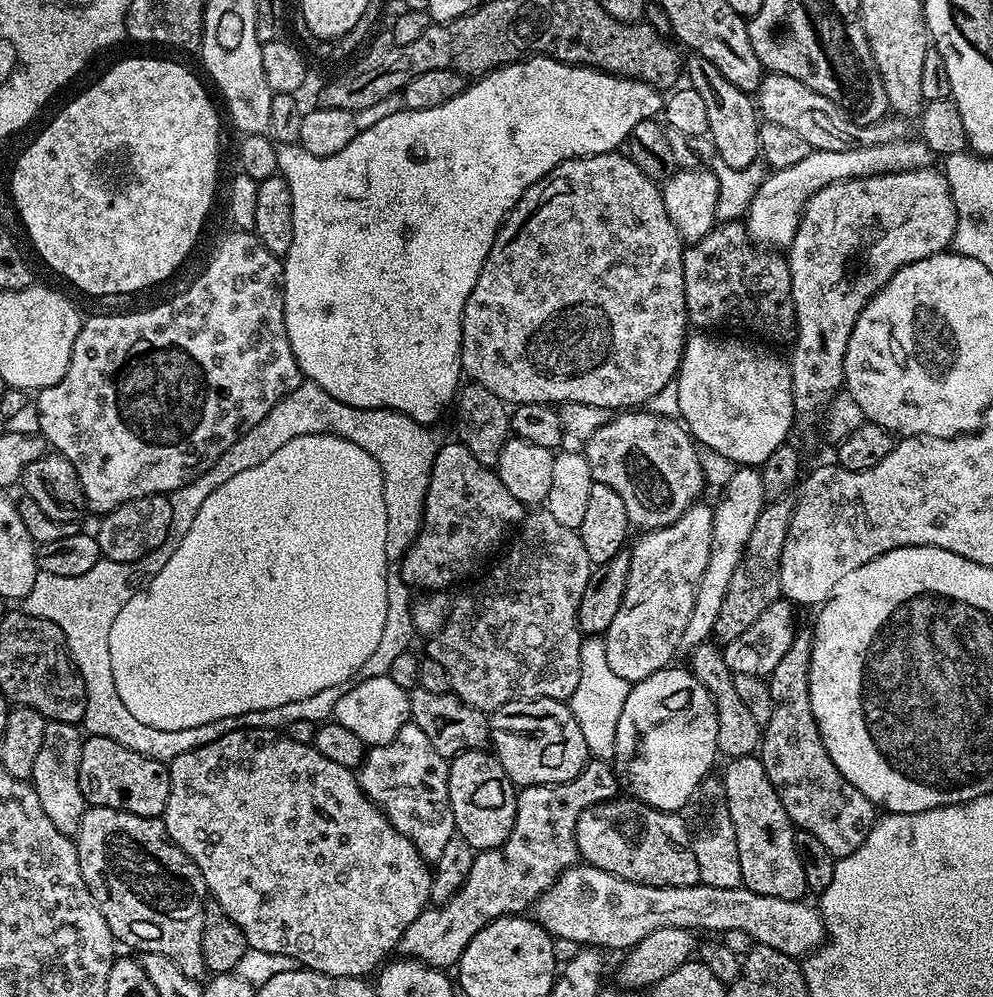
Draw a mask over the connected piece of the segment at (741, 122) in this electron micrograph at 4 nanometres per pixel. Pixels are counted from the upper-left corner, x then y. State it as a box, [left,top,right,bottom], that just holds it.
[686,54,760,168]

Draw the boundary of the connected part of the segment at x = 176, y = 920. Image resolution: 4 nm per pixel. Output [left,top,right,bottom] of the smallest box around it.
[75,807,209,981]

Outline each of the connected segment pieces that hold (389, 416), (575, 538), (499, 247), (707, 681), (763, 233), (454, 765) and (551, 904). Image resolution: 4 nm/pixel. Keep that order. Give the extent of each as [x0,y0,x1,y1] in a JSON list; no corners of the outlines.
[[22,379,442,762],[427,510,594,714],[458,150,690,410],[690,642,762,758],[746,138,936,250],[447,750,517,849],[534,862,826,958]]

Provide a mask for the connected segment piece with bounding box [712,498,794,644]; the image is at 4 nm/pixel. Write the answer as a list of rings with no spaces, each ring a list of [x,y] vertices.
[[[789,499],[769,501],[754,522],[750,532],[747,548],[740,559],[738,568],[726,588],[726,598],[722,600],[718,610],[717,621],[714,624],[713,639],[725,644],[738,638],[746,627],[753,625],[759,614],[766,610],[774,601],[781,597],[780,562],[781,550],[785,545],[786,534],[789,532],[793,503]]]

